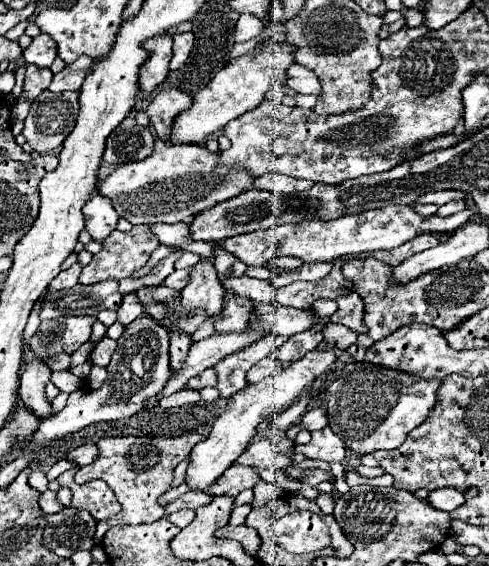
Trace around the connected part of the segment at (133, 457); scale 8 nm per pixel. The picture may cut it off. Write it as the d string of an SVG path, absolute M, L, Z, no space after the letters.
M183 433L179 437L103 437L97 441L99 455L93 463L79 467L75 481L85 483L87 479L103 479L115 493L117 501L121 503L121 511L107 519L97 523L95 541L99 541L99 535L103 537L113 525L137 525L137 523L153 523L161 517L165 517L165 505L159 503L159 497L171 489L173 481L173 469L177 463L189 455L189 451L203 441L203 435L199 433Z

